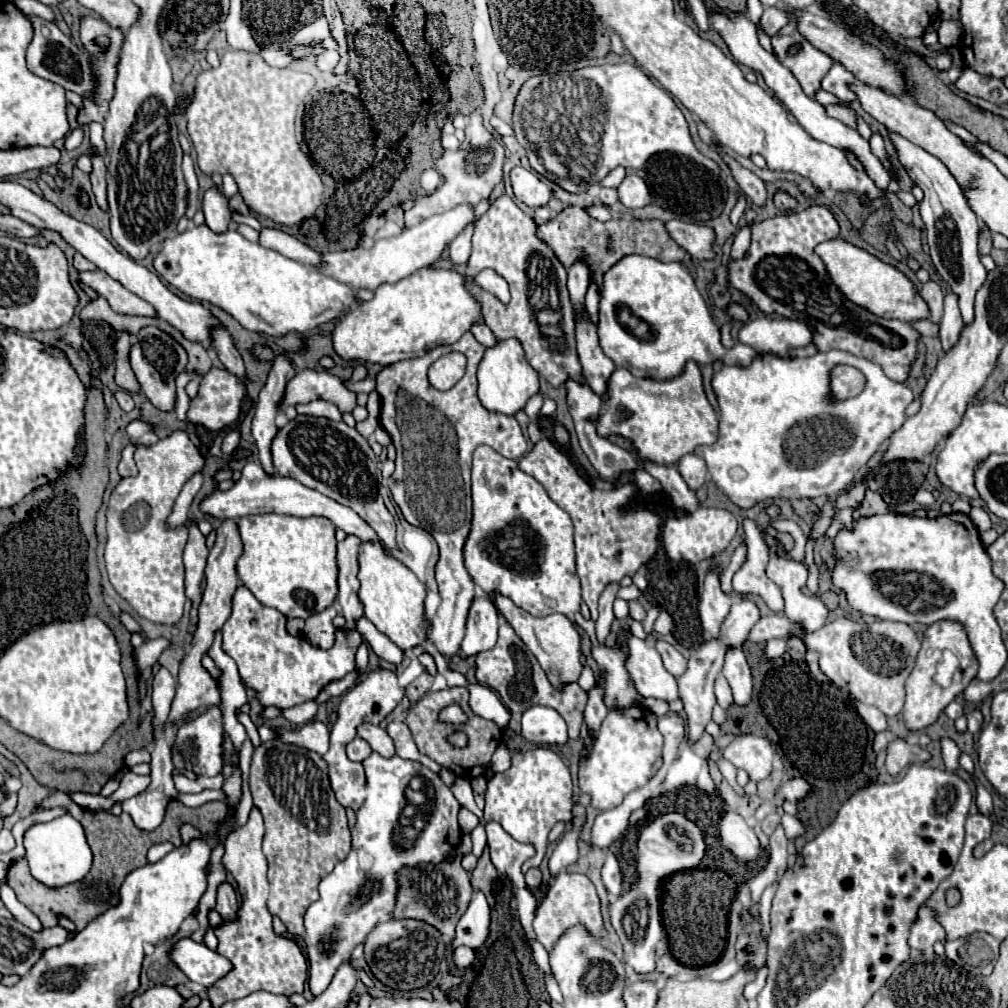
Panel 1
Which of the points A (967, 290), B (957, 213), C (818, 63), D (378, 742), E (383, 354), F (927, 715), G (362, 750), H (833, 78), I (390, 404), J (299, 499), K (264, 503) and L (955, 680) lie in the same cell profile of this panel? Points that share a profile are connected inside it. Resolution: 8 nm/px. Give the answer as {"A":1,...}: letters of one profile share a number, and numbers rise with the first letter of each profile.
{"A":1,"B":1,"C":2,"D":3,"E":4,"F":5,"G":6,"H":7,"I":8,"J":9,"K":9,"L":5}

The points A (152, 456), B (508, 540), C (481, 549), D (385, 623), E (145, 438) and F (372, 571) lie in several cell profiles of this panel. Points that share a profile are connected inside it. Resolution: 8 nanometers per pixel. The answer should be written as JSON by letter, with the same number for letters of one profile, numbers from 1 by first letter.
{"A":1,"B":2,"C":2,"D":3,"E":4,"F":3}

